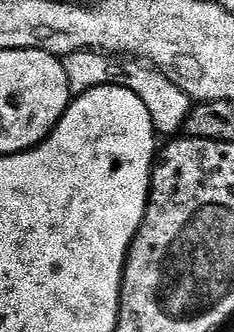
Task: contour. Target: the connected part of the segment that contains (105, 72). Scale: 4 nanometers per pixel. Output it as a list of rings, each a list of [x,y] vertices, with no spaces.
[[[76,51],[62,58],[64,72],[67,73],[70,94],[78,95],[92,88],[112,86],[118,83],[140,97],[151,113],[154,130],[163,137],[171,137],[178,134],[183,128],[186,117],[192,111],[193,101],[189,95],[178,87],[170,77],[143,61],[126,60],[119,65],[114,56],[99,51]]]

